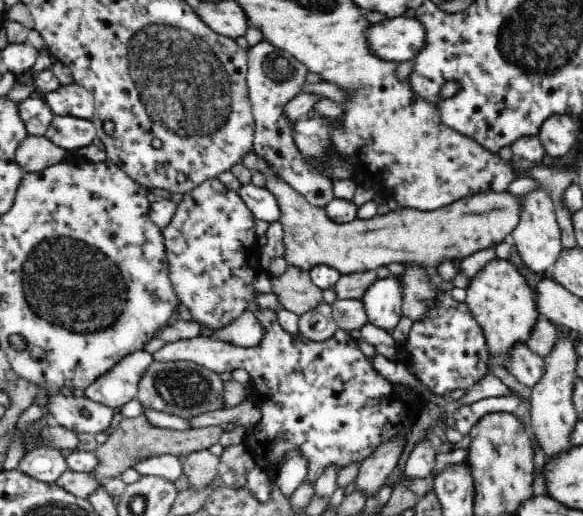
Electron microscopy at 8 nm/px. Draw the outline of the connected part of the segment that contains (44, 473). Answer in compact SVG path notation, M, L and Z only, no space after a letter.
M42 446L26 452L16 469L38 481L51 483L68 470L68 464L64 451Z

